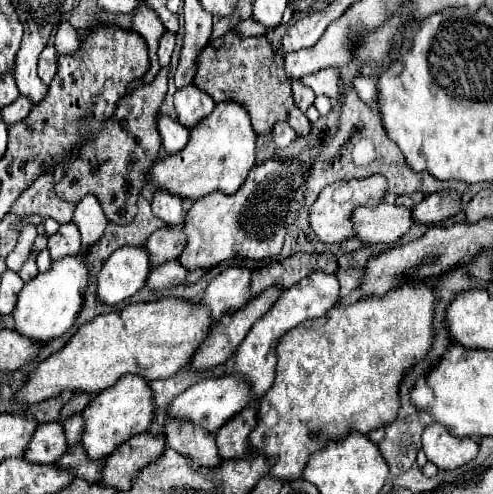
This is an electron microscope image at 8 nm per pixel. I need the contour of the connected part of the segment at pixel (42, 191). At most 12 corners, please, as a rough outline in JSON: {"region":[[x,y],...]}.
{"region":[[53,172],[41,174],[13,204],[17,216],[71,222],[75,206],[57,198]]}

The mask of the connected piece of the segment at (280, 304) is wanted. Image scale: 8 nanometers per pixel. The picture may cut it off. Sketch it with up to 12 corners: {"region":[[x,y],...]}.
{"region":[[317,270],[285,290],[241,342],[229,372],[263,396],[277,340],[339,302],[339,282]]}

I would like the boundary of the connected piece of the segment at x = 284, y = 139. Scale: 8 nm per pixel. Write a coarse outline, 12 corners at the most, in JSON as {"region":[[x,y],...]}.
{"region":[[277,122],[273,126],[273,140],[277,152],[289,146],[297,134],[289,124]]}

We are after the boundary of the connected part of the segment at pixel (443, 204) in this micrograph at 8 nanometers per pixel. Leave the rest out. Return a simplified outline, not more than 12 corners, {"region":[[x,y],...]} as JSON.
{"region":[[435,192],[413,208],[417,224],[439,224],[461,212],[461,198]]}

